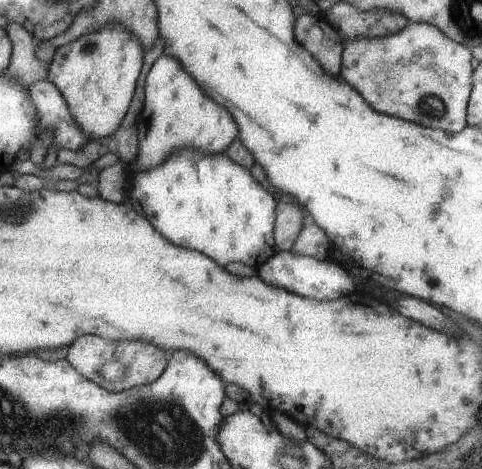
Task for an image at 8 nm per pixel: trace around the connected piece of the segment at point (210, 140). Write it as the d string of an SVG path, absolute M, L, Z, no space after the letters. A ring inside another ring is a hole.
M162 53L146 74L144 102L137 115L137 153L129 164L129 175L160 166L178 148L193 148L200 154L224 153L238 134L230 112L212 102L186 72L176 70L178 62Z

